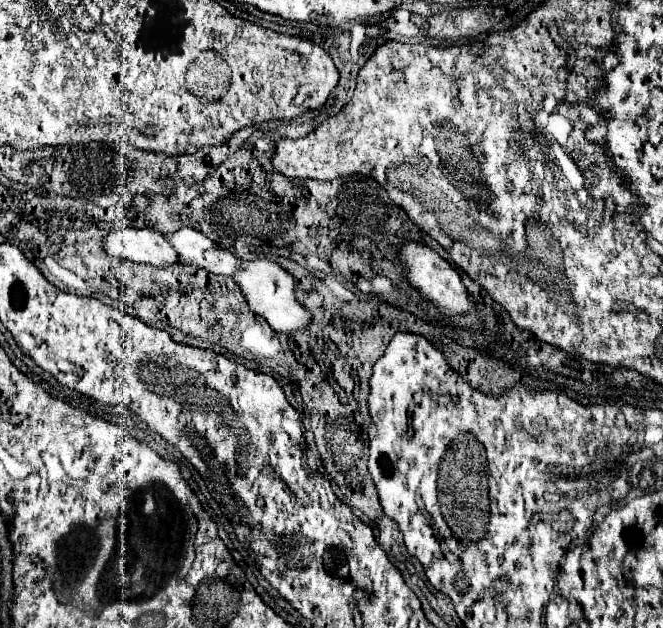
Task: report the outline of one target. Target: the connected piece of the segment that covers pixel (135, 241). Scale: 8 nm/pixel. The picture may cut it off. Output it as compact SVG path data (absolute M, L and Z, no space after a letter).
M121 228L103 238L103 250L111 258L125 258L153 266L169 266L177 262L177 252L167 244L165 236L149 228Z

